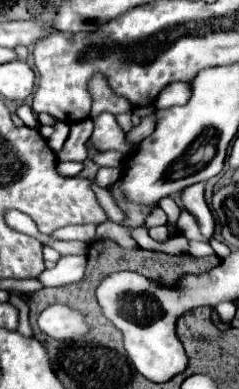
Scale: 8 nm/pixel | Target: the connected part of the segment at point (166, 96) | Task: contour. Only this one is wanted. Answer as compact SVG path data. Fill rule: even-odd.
M190 80L188 82L172 82L162 88L158 98L154 100L156 108L170 108L174 104L186 104L190 98Z

